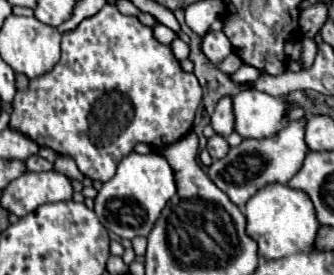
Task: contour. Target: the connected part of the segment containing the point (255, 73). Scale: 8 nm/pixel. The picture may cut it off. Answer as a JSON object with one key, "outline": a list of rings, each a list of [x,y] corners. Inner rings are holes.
{"outline":[[[243,64],[240,69],[238,69],[231,76],[231,79],[235,82],[244,83],[252,82],[259,78],[261,72],[256,68]]]}

